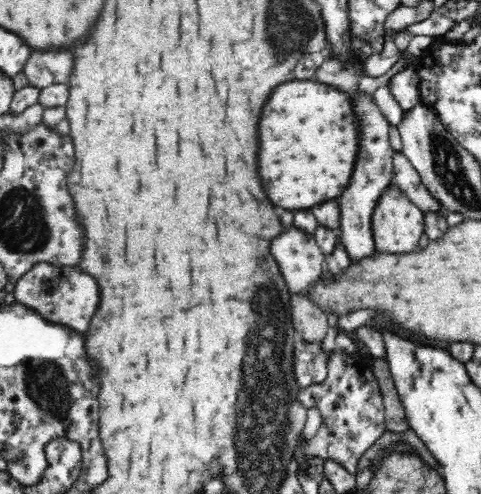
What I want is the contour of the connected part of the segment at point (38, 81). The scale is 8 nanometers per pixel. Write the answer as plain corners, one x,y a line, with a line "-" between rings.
32,49
23,71
30,85
42,89
52,84
67,85
73,68
74,57
70,50

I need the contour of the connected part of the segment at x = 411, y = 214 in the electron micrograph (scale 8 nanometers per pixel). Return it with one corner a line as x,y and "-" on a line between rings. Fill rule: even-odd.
392,182
382,190
372,214
374,216
370,216
370,227
372,227
372,239
374,239
376,252
407,254
419,248
418,240
425,232
423,210
418,208
396,183

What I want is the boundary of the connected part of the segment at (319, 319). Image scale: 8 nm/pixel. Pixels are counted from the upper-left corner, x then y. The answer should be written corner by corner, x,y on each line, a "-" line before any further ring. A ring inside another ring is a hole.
293,295
291,315
299,339
320,345
329,329
326,313
316,305
310,305
305,297

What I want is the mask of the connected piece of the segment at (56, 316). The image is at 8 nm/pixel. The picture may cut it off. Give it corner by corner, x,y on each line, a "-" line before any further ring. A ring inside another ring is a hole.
44,262
35,264
16,280
12,291
16,302
32,308
46,321
64,324
80,333
86,333
92,314
96,314
100,304
98,282
90,274
78,270
78,266
58,266

